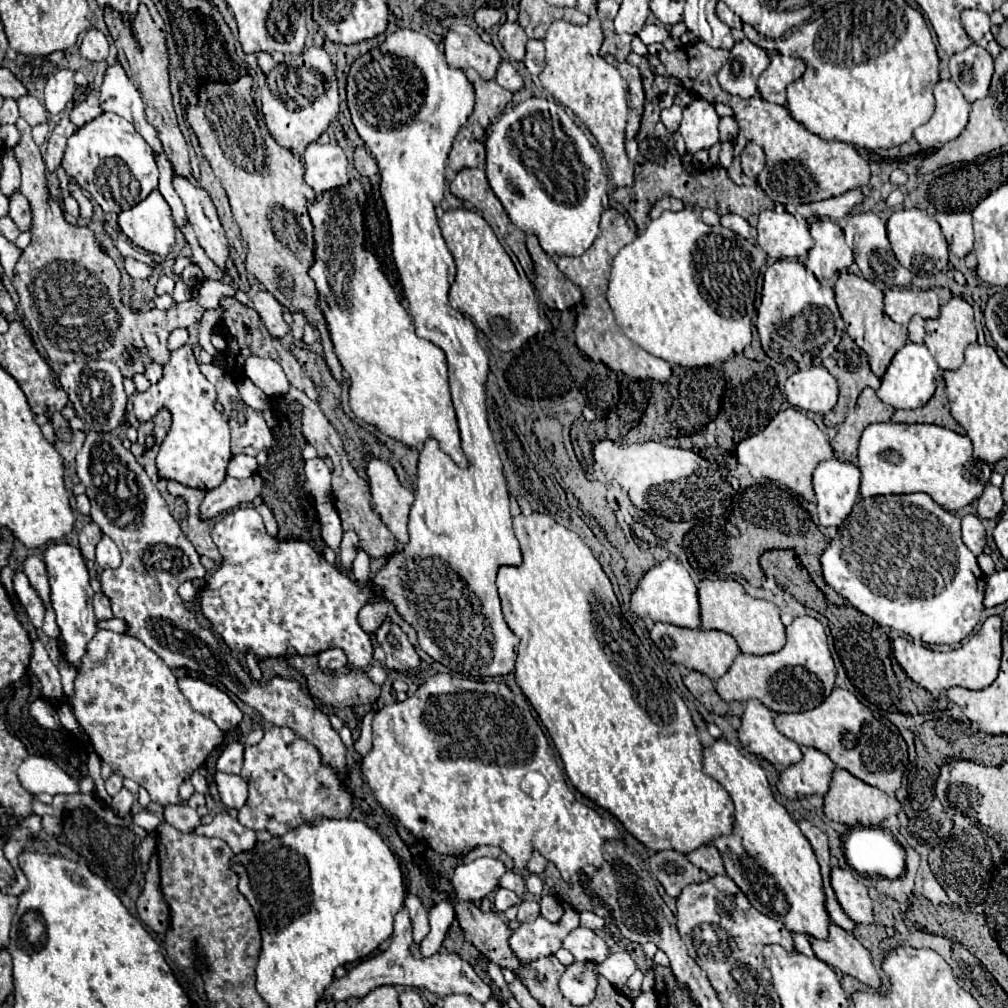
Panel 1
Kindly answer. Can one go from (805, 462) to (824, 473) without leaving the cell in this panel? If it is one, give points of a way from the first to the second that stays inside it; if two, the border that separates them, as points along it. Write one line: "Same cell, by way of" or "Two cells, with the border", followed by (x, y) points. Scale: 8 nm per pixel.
Two cells, with the border (814, 503), (816, 498), (812, 483), (813, 472), (823, 460), (831, 460), (834, 457)

